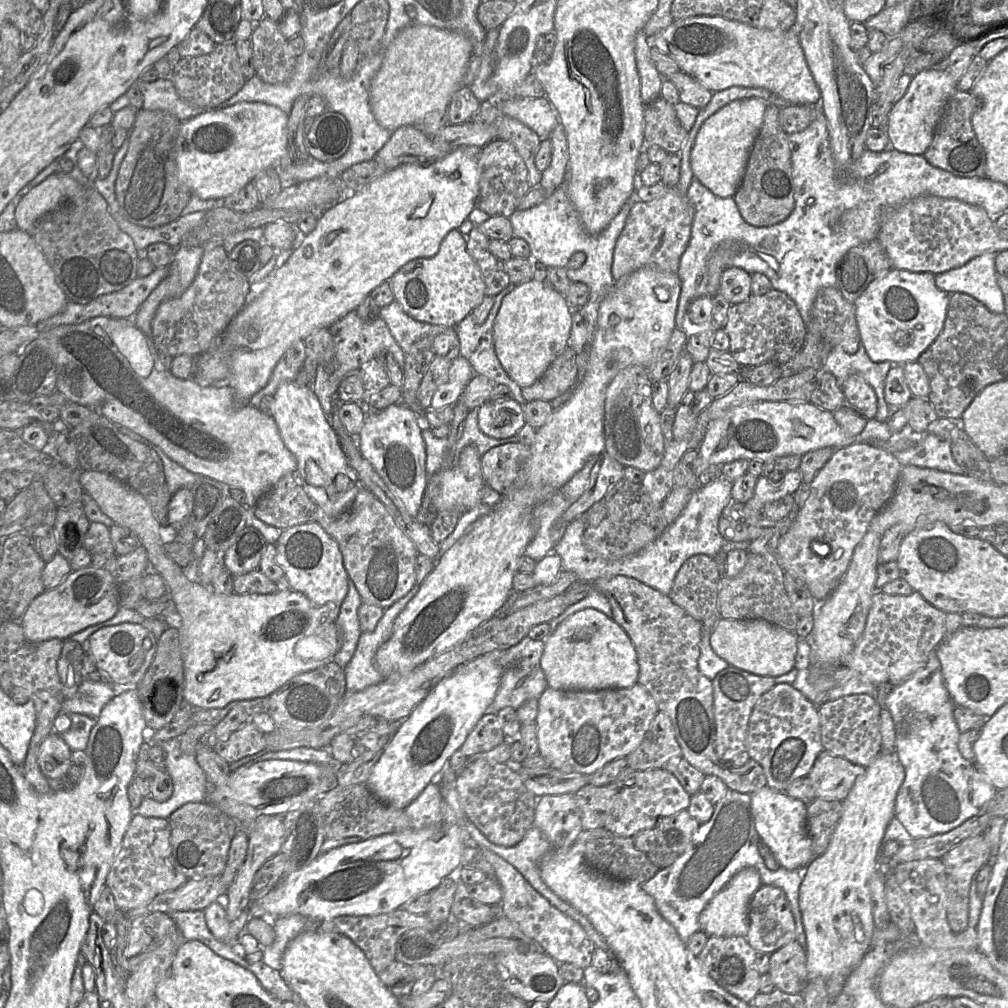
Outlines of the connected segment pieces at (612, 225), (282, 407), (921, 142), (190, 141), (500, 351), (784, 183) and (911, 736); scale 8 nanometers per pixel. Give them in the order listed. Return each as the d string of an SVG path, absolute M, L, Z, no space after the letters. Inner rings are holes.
M565 181L554 193L547 195L540 204L526 210L516 209L509 217L513 235L524 239L528 243L532 260L539 261L546 267L563 268L571 282L585 283L590 291L588 302L580 308L587 327L587 338L582 351L576 354L577 378L574 384L564 394L550 402L553 410L559 409L572 398L584 378L597 327L600 303L615 284L612 277L615 245L636 199L636 194L632 194L606 228L596 235L592 235L585 230L576 209L569 200ZM575 252L584 253L585 261L579 268L572 269L568 263Z
M283 381L273 396L272 417L285 446L297 461L298 482L319 509L329 516L342 515L352 505L360 483L316 394L309 386Z
M925 69L913 76L905 95L893 104L888 114L886 132L890 148L907 154L924 155L956 90L957 82L947 70Z
M240 102L232 106L219 106L214 109L208 109L191 119L181 121L175 139L175 161L181 180L190 188L193 195L196 195L201 199L224 200L226 197L240 190L250 181L253 181L256 175L264 169L279 165L280 159L288 151L288 120L289 115L276 106L263 102Z
M531 279L514 287L502 301L494 322L497 357L506 373L521 387L533 385L568 346L572 308L548 282Z
M768 103L739 188L733 196L742 218L755 227L768 227L787 219L795 207L791 151L788 134L779 120L780 108Z
M936 650L930 653L924 667L892 688L884 704L895 726L902 725L903 710L906 708L915 713L914 720L908 723L906 730L897 732L895 740L895 752L904 767L905 778L895 799L894 817L903 824L913 838L921 838L947 833L977 815L993 798L996 789L979 772L974 761L966 760L959 752L960 731L953 717L955 705L946 689Z

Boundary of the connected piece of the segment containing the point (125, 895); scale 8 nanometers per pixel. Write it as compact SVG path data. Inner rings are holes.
M132 816L105 882L119 912L143 906L155 896L175 890L188 880L173 864L170 837L171 829L167 819Z

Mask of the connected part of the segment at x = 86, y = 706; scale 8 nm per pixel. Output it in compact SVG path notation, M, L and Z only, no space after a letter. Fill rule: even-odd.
M83 680L77 693L71 698L65 699L62 704L63 714L83 714L97 719L104 706L118 693L113 689L115 684L93 682Z

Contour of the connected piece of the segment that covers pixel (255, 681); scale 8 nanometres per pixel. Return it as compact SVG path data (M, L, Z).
M80 471L78 476L78 481L85 493L91 496L91 498L98 504L101 511L111 518L115 524L122 527L126 527L133 531L140 539L142 547L146 550L148 556L148 562L150 567L158 573L164 580L167 587L167 596L180 615L181 626L181 648L184 661L184 691L183 699L188 701L195 709L217 709L224 708L232 701L239 700L249 700L259 697L267 696L278 688L283 686L287 681L289 681L294 676L317 669L331 661L338 651L339 648L339 634L335 623L322 623L320 621L320 615L316 610L312 602L303 594L299 592L277 592L276 594L259 595L259 594L248 594L248 595L238 595L233 593L231 595L220 595L212 591L210 586L205 586L201 583L195 583L189 581L183 573L183 569L174 563L164 552L164 543L160 534L161 525L158 523L153 515L153 512L145 500L145 498L138 492L131 489L125 483L119 481L115 477L111 476L105 472L99 471Z

